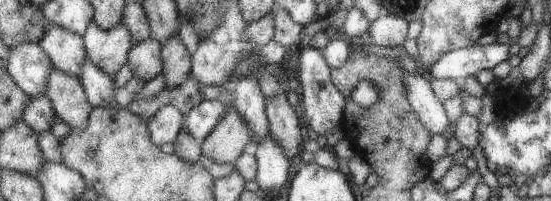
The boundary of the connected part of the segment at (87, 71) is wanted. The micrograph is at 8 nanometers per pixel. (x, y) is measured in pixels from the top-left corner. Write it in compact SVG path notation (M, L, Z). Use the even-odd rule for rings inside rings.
M87 56L86 63L81 71L81 84L87 95L87 102L92 109L106 107L113 94L115 94L115 84L110 76L107 76L97 64L93 64Z

